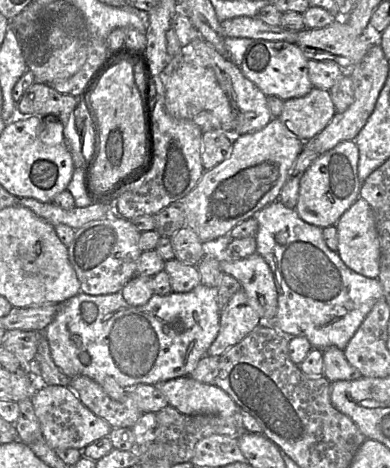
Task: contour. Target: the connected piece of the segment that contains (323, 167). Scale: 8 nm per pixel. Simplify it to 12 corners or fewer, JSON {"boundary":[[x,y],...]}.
{"boundary":[[342,141],[300,180],[295,207],[334,226],[360,197],[359,149]]}

